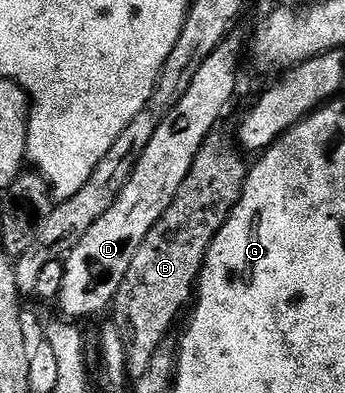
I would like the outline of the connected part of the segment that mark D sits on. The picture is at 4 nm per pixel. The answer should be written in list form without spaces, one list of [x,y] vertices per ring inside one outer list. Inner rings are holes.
[[[226,38],[211,53],[208,61],[200,65],[196,77],[192,77],[192,85],[184,89],[184,97],[180,97],[164,121],[160,121],[152,141],[148,141],[144,153],[140,153],[140,161],[136,161],[128,185],[120,189],[120,197],[112,201],[112,209],[108,209],[108,213],[104,213],[104,217],[100,217],[100,221],[96,221],[96,225],[92,225],[92,229],[88,229],[88,233],[84,233],[65,256],[56,305],[66,314],[63,316],[67,320],[83,321],[113,304],[136,249],[144,245],[144,237],[148,237],[152,225],[156,225],[168,205],[172,205],[204,141],[215,134],[217,127],[214,126],[229,109],[238,87],[238,54],[244,51],[244,43],[234,38]]]

